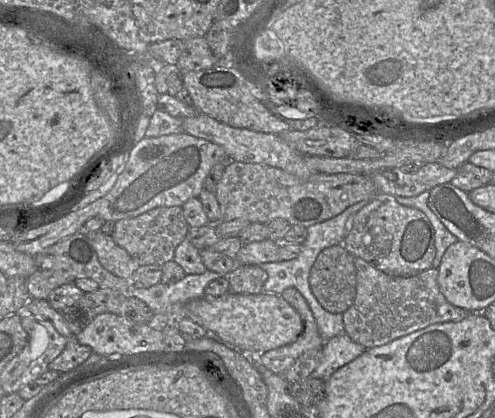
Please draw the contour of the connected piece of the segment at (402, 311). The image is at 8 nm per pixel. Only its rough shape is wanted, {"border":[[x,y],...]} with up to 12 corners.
{"border":[[361,258],[342,316],[366,349],[470,314],[438,269],[391,276]]}

